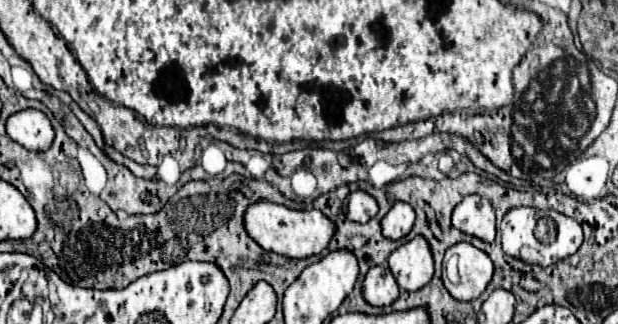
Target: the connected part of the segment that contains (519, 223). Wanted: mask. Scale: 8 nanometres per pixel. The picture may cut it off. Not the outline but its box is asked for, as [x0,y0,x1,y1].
[502,207,582,267]

